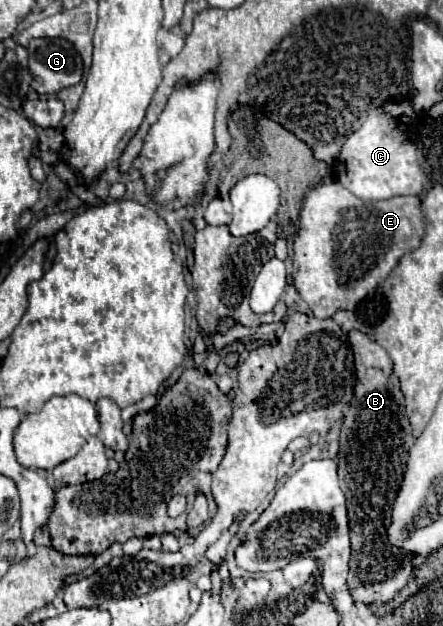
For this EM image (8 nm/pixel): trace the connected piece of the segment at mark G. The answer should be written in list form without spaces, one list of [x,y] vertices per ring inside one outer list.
[[[60,37],[32,39],[28,45],[28,65],[32,71],[32,89],[40,95],[54,95],[66,87],[78,85],[84,61],[76,47]]]

